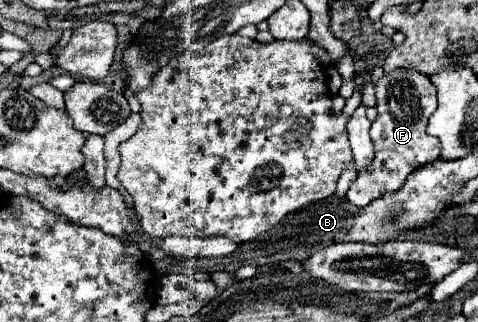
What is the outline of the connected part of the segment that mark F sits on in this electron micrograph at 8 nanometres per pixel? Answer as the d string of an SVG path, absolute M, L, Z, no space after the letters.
M395 69L375 85L379 115L371 125L371 141L375 147L373 165L367 171L359 171L357 179L351 183L345 197L353 205L365 207L369 205L369 201L375 201L385 193L401 189L401 185L405 183L409 173L413 173L413 169L419 169L421 165L439 159L441 143L439 139L427 135L427 121L437 109L435 91L437 89L433 87L427 75L405 69Z

